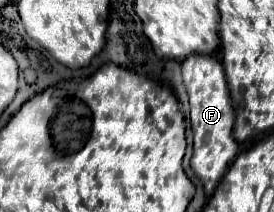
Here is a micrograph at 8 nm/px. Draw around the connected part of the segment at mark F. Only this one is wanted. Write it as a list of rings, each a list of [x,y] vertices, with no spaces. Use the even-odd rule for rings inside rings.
[[[193,53],[183,61],[183,83],[191,103],[191,129],[195,135],[195,149],[191,157],[191,167],[195,175],[201,179],[207,195],[213,193],[219,179],[225,175],[227,167],[235,159],[239,145],[233,139],[233,105],[223,73],[223,65],[213,55]]]

